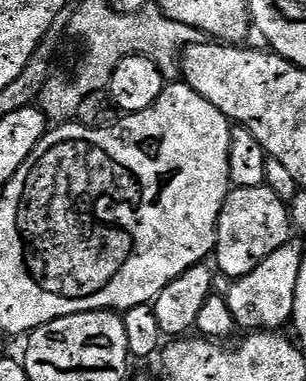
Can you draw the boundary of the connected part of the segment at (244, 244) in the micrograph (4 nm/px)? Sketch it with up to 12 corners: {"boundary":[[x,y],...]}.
{"boundary":[[233,187],[217,218],[216,270],[247,277],[290,239],[270,187]]}

